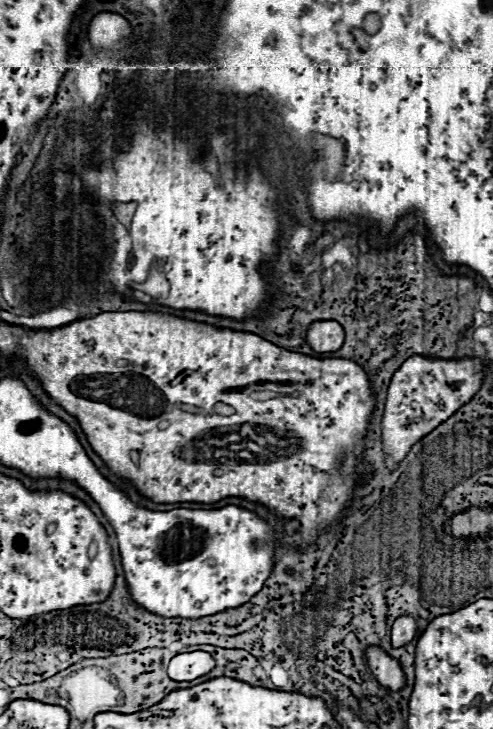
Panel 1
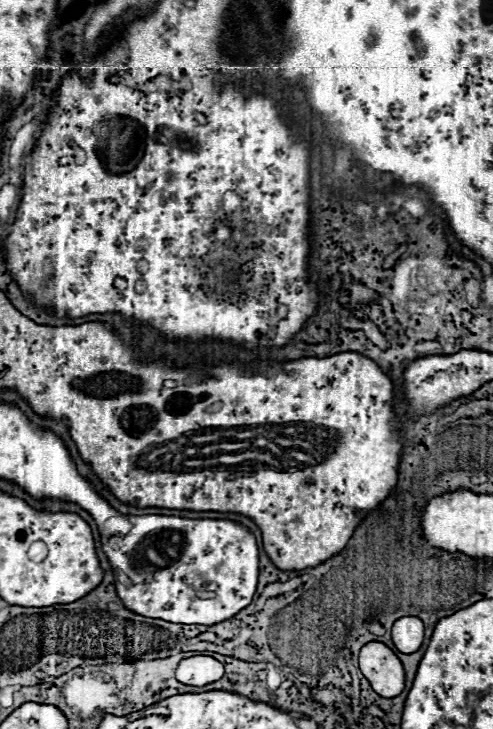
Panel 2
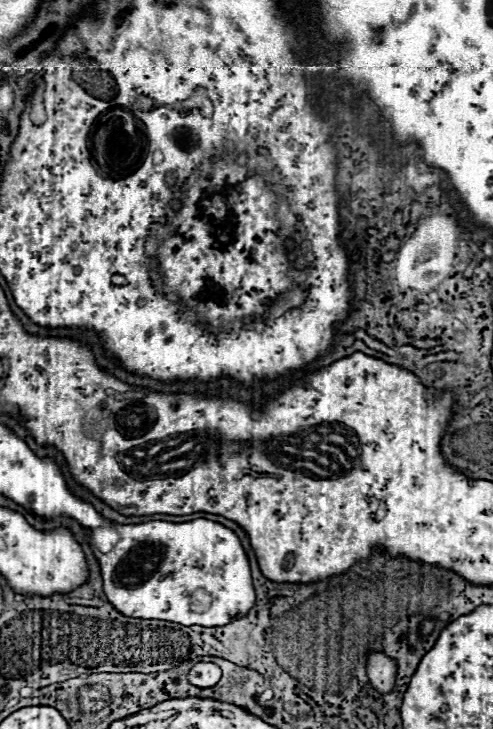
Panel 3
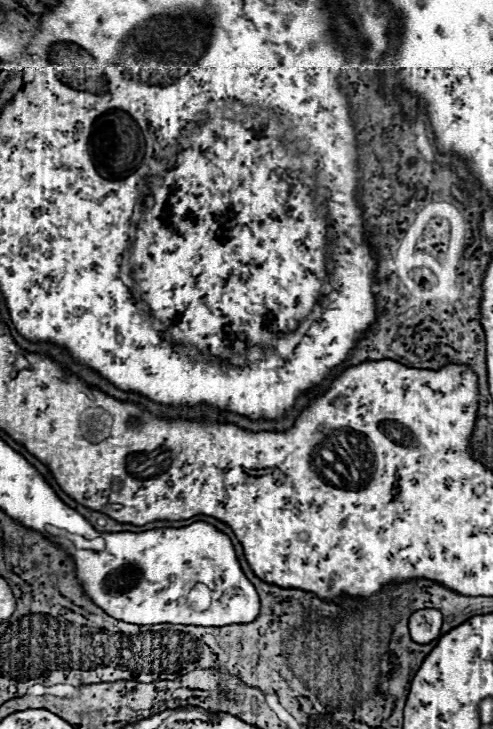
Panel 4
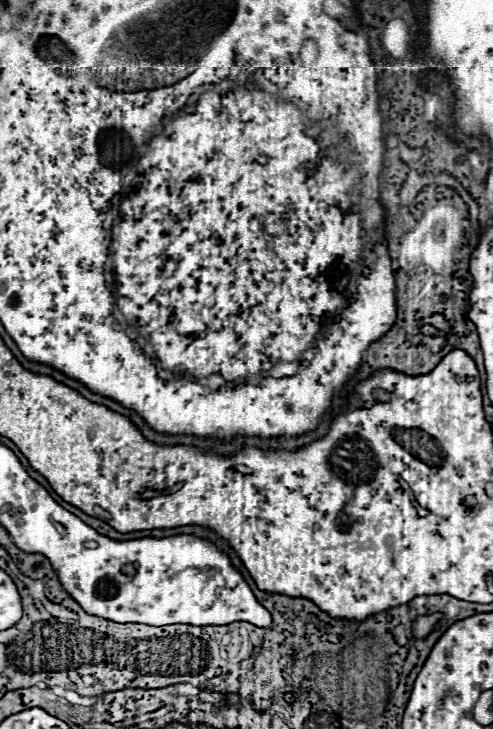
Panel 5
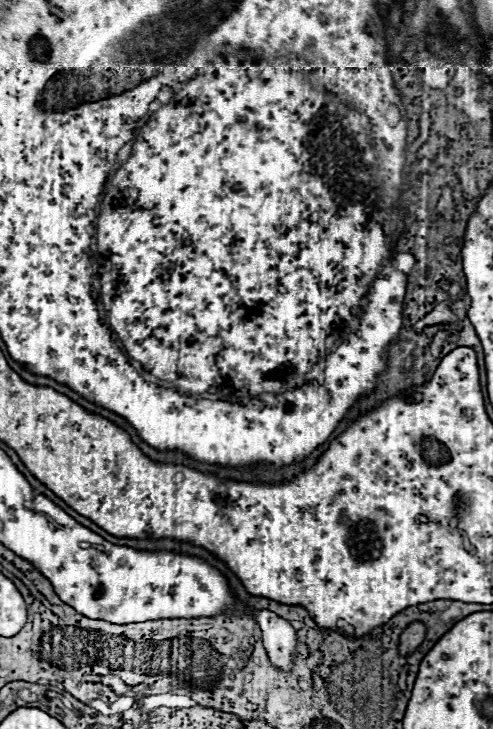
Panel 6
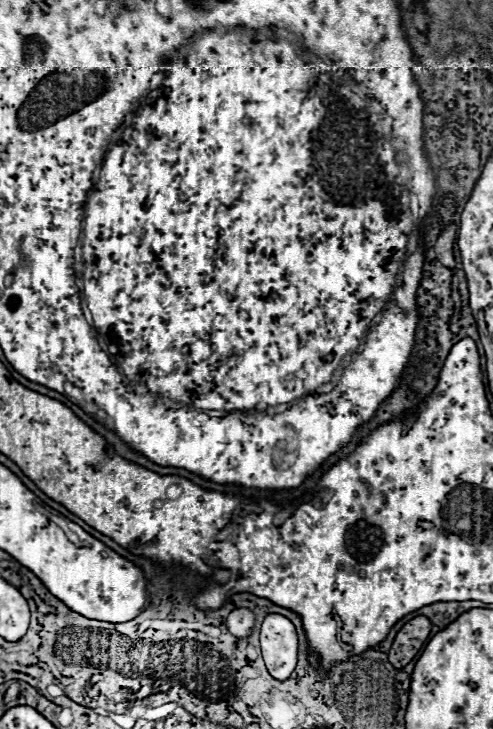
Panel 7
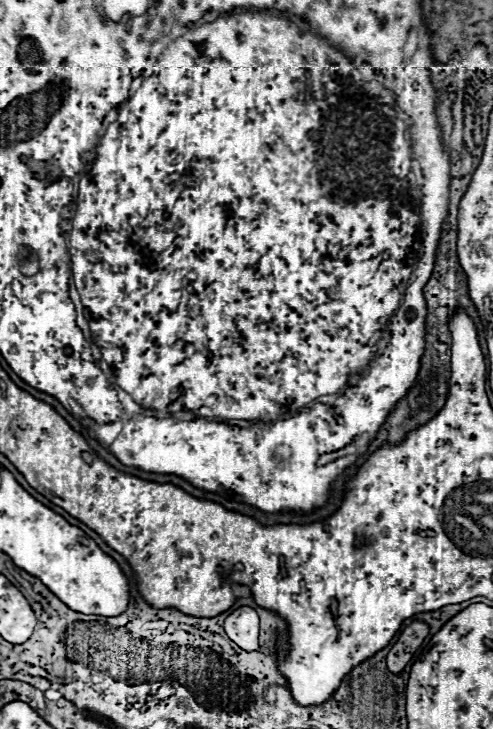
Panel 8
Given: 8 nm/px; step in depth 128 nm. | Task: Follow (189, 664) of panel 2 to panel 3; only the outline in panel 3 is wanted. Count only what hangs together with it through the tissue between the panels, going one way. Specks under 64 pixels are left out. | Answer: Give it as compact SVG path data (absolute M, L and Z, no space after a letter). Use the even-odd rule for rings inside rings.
M200 662L196 664L190 674L188 674L188 680L194 684L194 686L200 686L200 688L210 688L214 686L218 680L220 680L220 668L216 664L210 664L210 662Z

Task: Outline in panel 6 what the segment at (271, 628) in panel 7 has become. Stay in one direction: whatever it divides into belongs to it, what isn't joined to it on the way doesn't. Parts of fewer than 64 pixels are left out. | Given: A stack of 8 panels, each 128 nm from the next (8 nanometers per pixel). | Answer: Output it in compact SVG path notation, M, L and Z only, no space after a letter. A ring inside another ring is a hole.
M258 610L256 620L262 630L262 644L268 652L270 664L280 672L290 672L296 654L296 630L292 624L270 610Z

